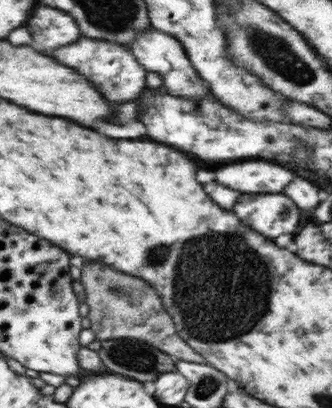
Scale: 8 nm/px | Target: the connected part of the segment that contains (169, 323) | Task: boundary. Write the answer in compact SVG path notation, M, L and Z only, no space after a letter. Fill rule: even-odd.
M90 261L82 267L81 284L86 294L90 328L96 333L98 341L116 338L138 338L154 344L157 349L176 356L176 360L210 364L202 354L198 354L176 330L172 316L166 312L166 306L146 280L132 274L120 272L102 261ZM146 328L146 332L144 332Z

